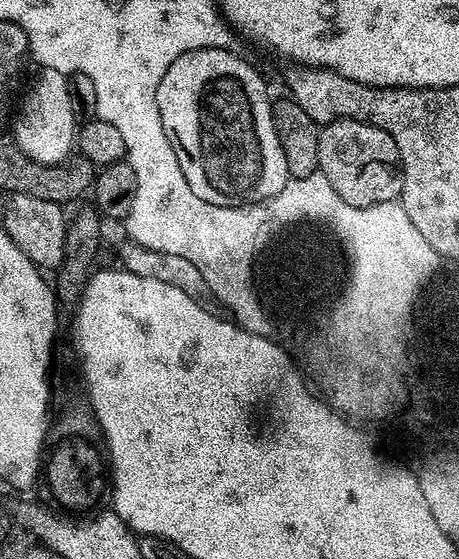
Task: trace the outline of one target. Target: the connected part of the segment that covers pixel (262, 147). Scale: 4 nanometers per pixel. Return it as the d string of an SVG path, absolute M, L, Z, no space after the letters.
M207 47L182 53L182 57L166 69L156 100L166 141L170 141L174 157L178 157L178 165L182 165L182 173L186 181L190 181L190 189L210 205L251 207L274 198L288 184L290 176L274 129L273 100L268 99L268 87L263 77L234 52L223 47Z

